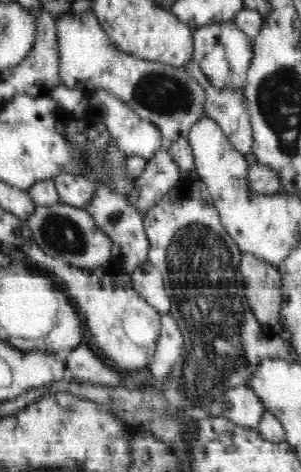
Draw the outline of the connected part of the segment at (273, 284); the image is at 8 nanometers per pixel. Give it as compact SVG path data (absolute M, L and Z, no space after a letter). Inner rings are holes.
M243 254L238 277L245 288L251 313L265 326L277 327L283 298L283 278L278 267L268 266L255 255Z

